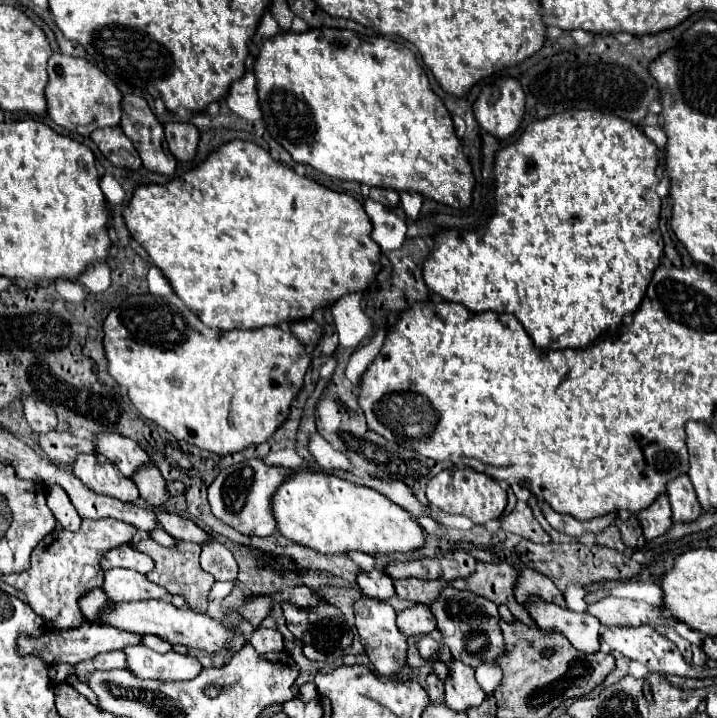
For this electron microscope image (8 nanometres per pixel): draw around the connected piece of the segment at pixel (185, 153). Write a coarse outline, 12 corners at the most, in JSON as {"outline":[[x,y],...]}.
{"outline":[[189,122],[163,126],[171,154],[193,160],[199,130]]}

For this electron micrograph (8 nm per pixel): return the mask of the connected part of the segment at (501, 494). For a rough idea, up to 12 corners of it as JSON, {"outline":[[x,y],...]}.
{"outline":[[473,468],[427,484],[431,506],[475,524],[497,520],[507,492]]}

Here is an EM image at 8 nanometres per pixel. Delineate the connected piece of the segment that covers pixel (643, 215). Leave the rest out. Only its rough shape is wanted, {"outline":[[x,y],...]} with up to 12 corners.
{"outline":[[565,110],[495,154],[427,288],[547,350],[639,308],[657,146]]}

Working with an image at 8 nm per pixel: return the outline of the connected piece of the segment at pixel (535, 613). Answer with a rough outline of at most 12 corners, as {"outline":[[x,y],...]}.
{"outline":[[531,596],[539,630],[563,634],[585,654],[599,650],[601,622]]}

